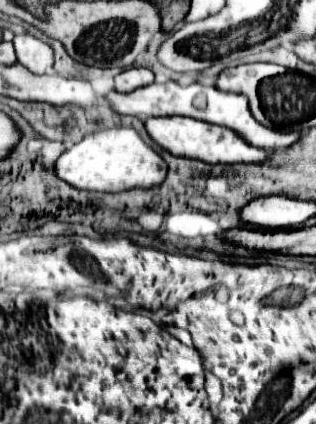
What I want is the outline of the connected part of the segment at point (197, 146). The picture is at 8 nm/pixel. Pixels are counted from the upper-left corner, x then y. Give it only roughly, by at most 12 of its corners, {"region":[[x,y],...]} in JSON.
{"region":[[184,116],[148,118],[148,136],[174,156],[208,164],[262,162],[236,132]]}

